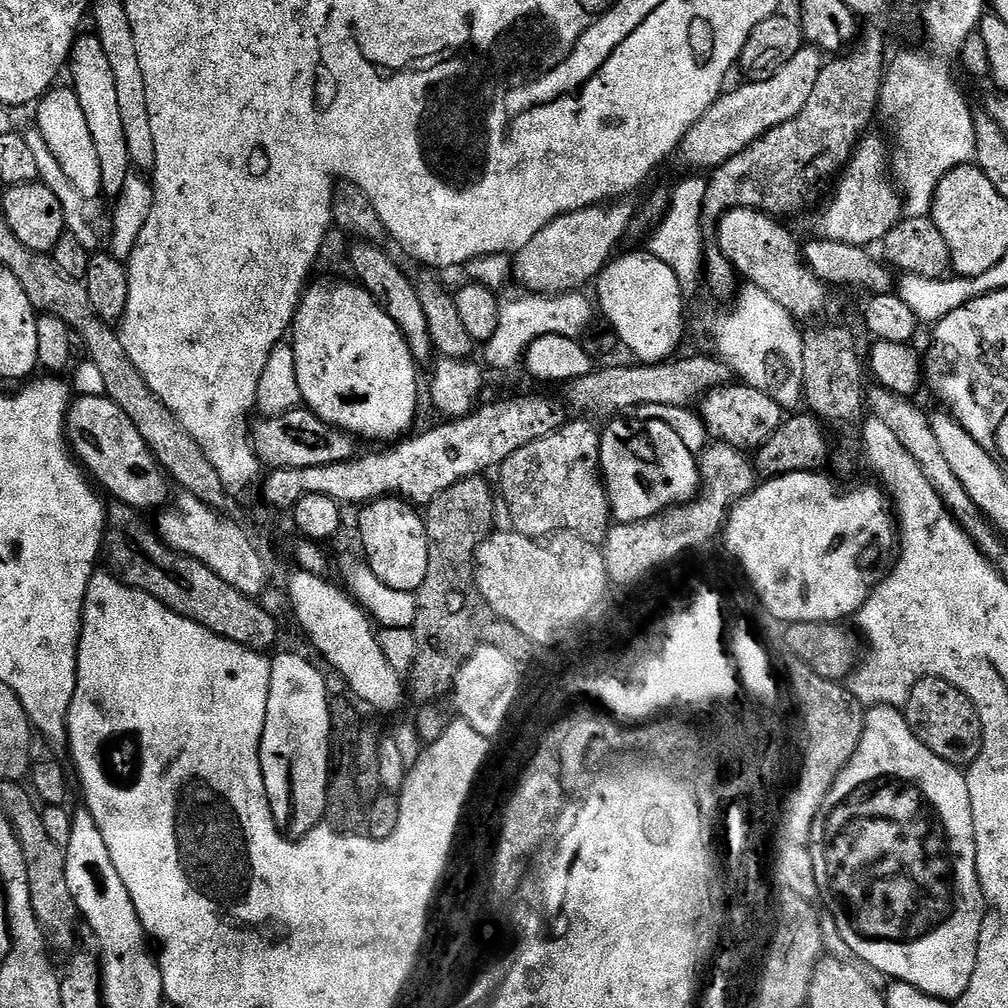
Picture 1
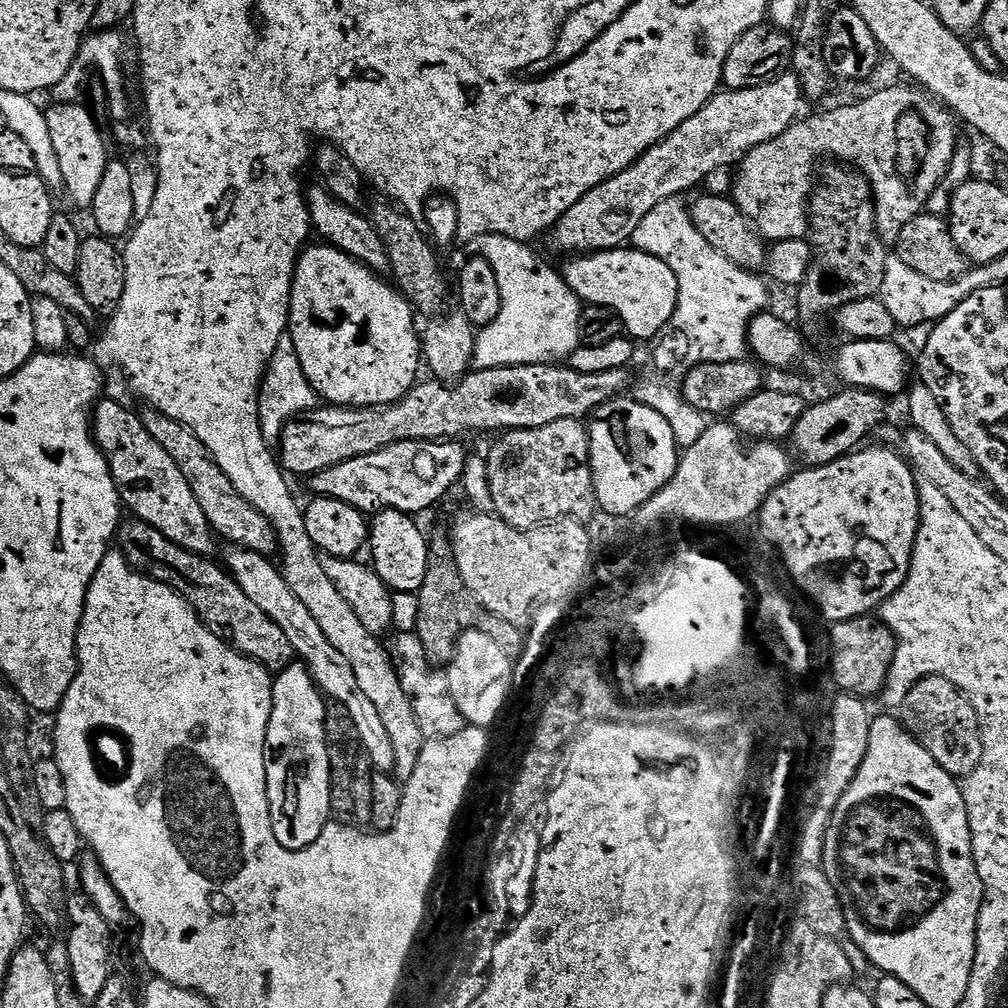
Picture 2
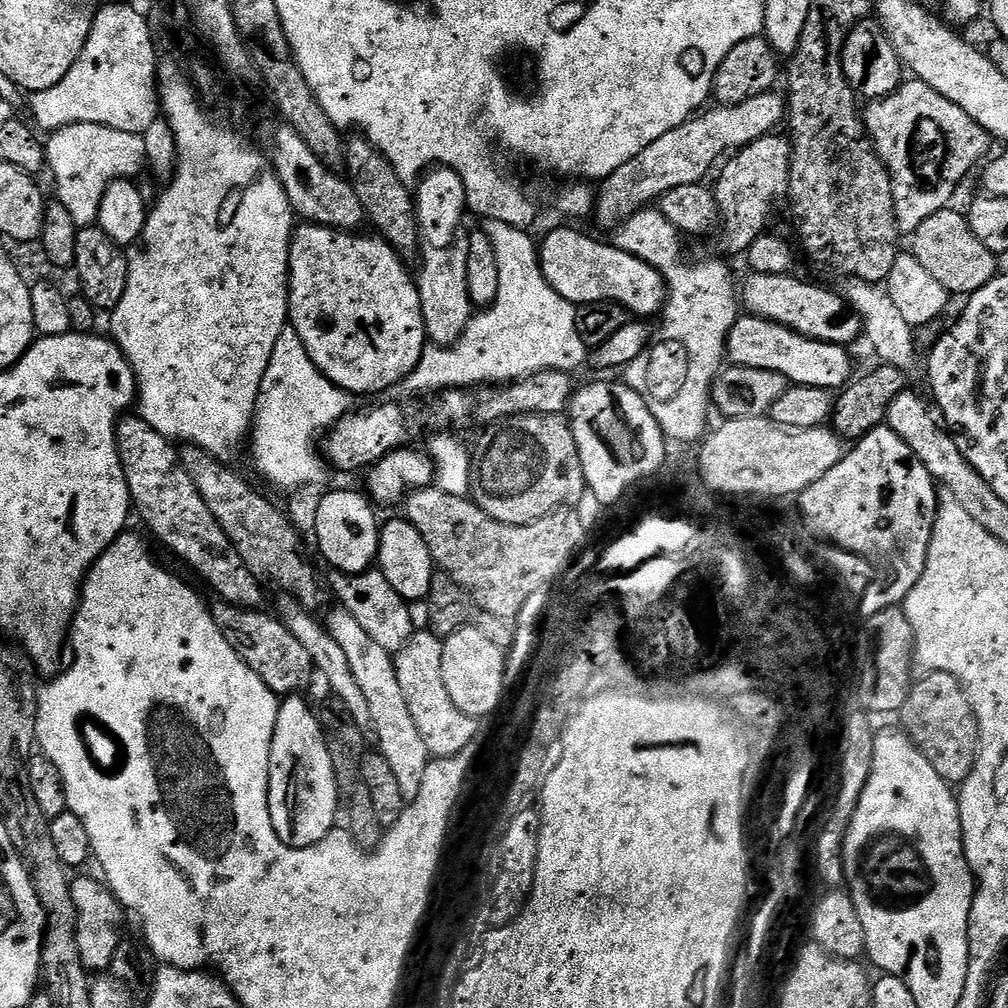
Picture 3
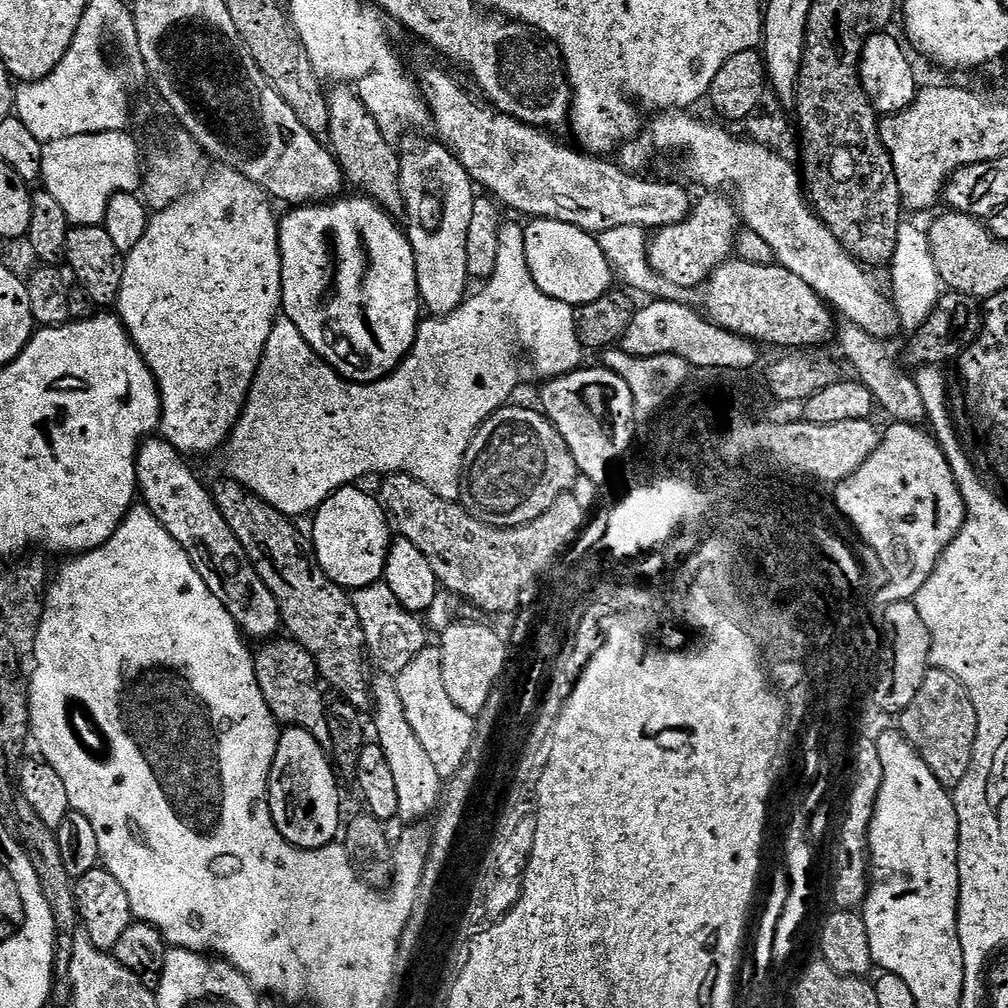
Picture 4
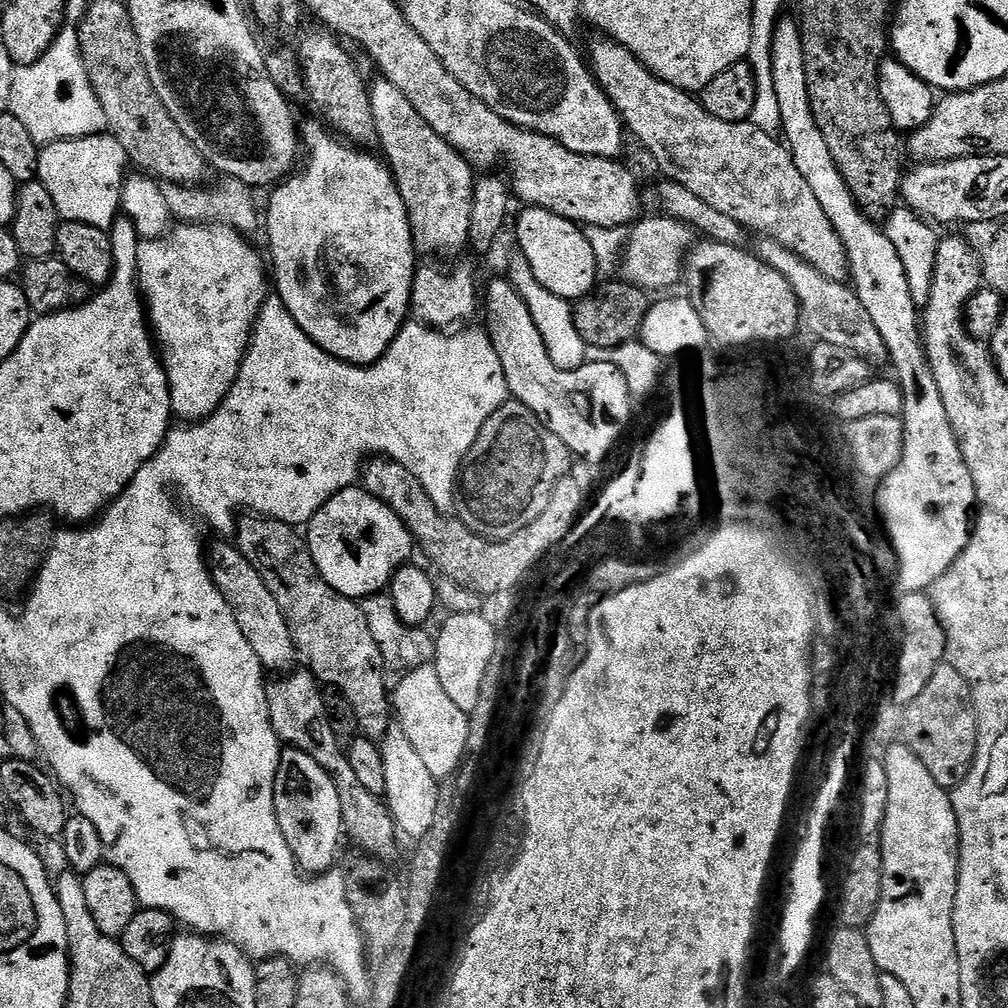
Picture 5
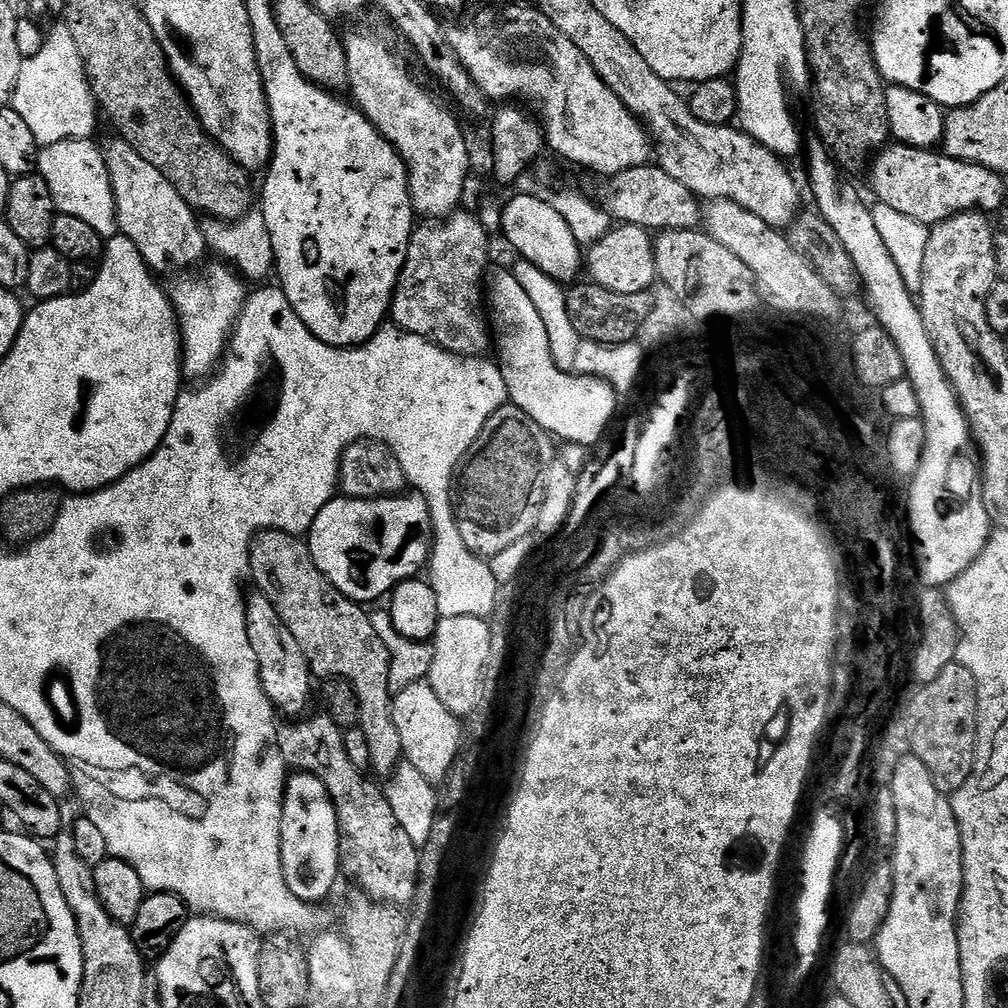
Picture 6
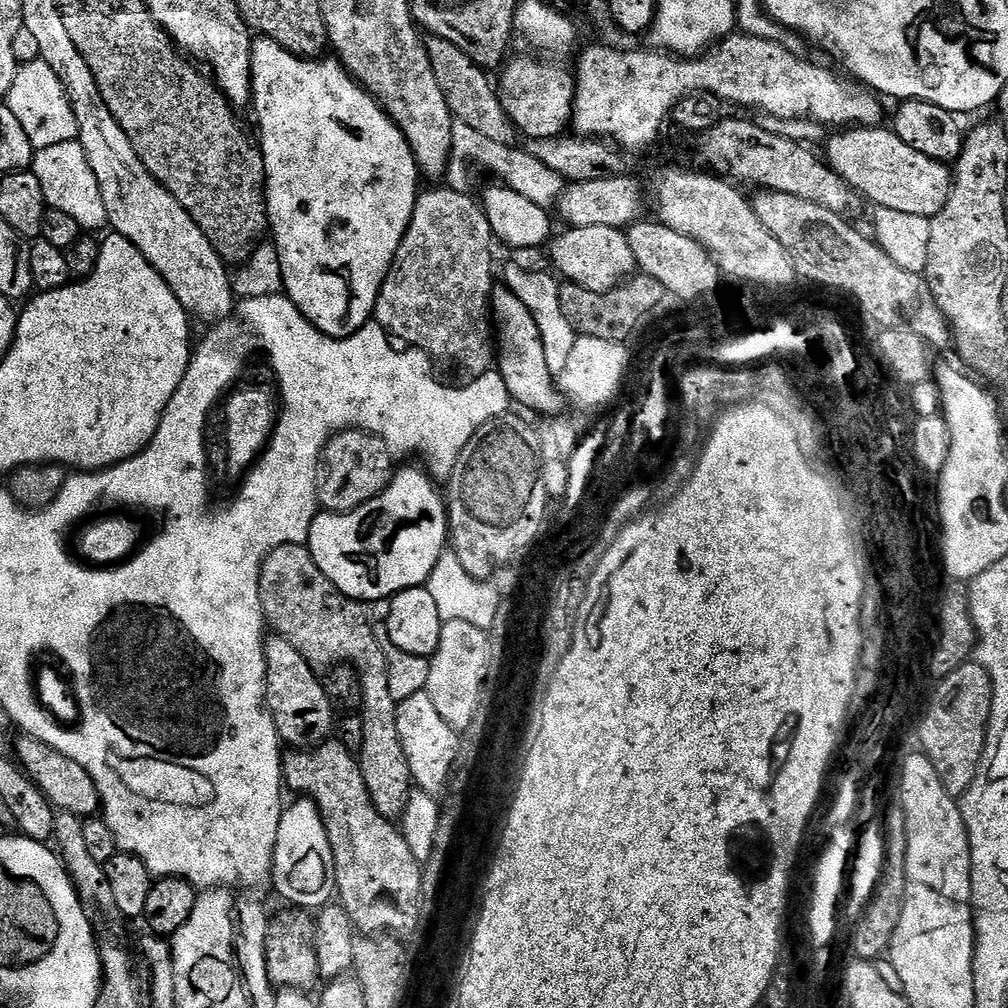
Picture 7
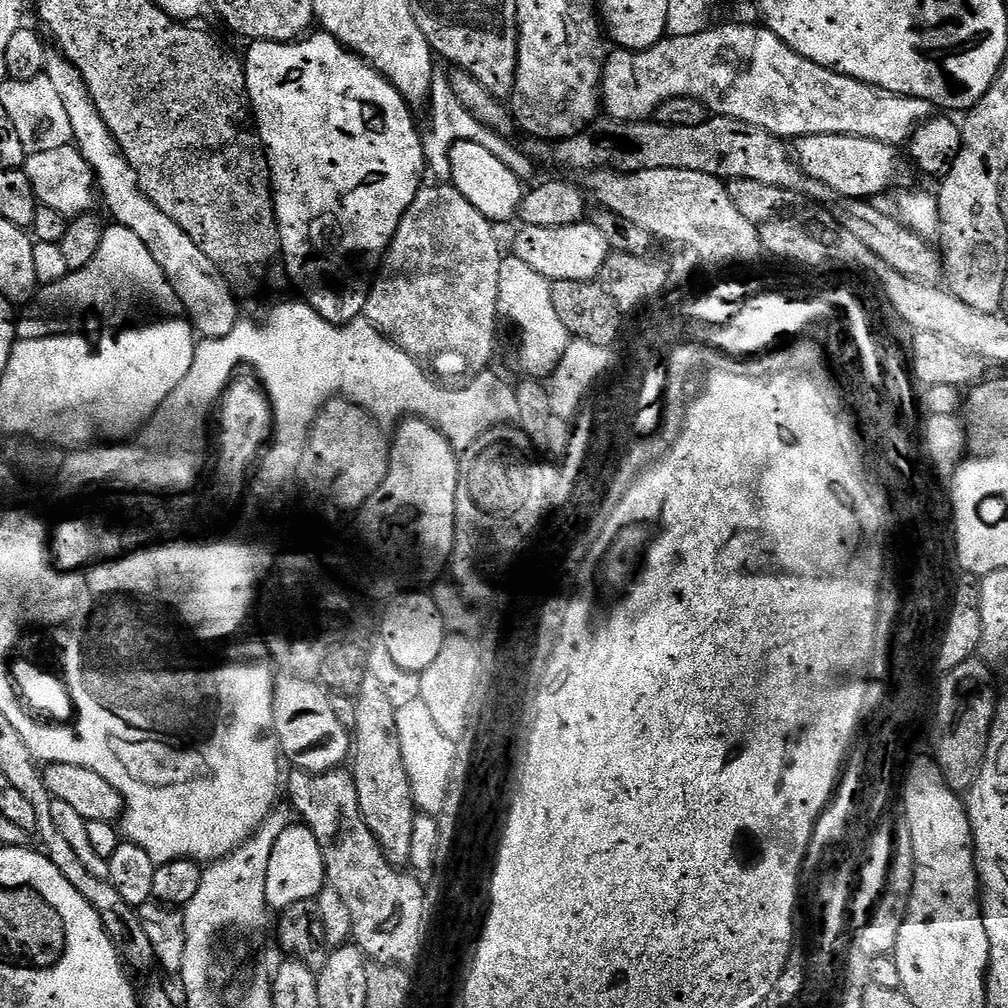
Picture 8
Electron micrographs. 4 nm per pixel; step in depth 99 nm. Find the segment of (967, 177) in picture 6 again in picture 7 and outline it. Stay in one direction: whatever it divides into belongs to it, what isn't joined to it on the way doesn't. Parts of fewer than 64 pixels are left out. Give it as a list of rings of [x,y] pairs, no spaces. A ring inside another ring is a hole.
[[[888,126],[840,130],[837,136],[829,135],[826,163],[855,188],[865,201],[873,200],[875,207],[898,210],[929,218],[937,216],[946,206],[952,189],[953,169],[934,158],[926,158],[919,150],[906,146],[895,130]]]

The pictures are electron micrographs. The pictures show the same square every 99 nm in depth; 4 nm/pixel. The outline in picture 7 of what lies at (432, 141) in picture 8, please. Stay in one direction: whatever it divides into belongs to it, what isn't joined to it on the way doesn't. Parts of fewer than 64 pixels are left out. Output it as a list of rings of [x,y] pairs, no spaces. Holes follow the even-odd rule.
[[[459,122],[453,123],[452,154],[457,161],[461,160],[472,168],[485,168],[490,175],[496,176],[492,178],[503,184],[505,188],[522,194],[522,198],[530,198],[530,202],[543,208],[551,209],[552,203],[555,200],[557,203],[563,197],[566,181],[560,176],[558,170],[552,170],[523,147],[494,142],[478,134],[478,130],[472,129],[471,126]]]

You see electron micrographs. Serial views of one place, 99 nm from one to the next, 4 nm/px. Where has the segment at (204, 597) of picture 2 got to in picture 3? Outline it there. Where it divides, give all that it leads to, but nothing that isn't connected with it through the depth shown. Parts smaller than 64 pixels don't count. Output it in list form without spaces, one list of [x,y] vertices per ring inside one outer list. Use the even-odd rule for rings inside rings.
[[[216,602],[211,605],[212,617],[222,630],[226,642],[262,678],[271,692],[276,693],[277,697],[287,698],[293,694],[303,693],[304,687],[311,682],[314,677],[314,669],[310,654],[306,654],[306,646],[290,634],[290,630],[285,626],[283,620],[275,615],[267,616],[264,610],[249,610],[247,608],[235,608],[232,604]]]

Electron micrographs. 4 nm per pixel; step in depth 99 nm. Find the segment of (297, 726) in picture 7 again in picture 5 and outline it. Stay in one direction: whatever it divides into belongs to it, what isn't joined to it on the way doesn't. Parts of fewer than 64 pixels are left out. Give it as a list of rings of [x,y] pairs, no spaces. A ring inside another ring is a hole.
[[[232,542],[214,545],[207,553],[206,559],[210,565],[212,580],[226,598],[238,622],[238,630],[246,634],[246,642],[250,642],[250,650],[258,654],[260,665],[263,666],[265,673],[287,673],[295,665],[292,663],[297,663],[298,660],[294,638],[290,638],[290,626],[286,626],[286,614],[282,614],[282,606],[278,606],[278,598],[274,598],[274,594],[270,594],[270,586],[262,582],[262,574],[258,574],[254,565]]]

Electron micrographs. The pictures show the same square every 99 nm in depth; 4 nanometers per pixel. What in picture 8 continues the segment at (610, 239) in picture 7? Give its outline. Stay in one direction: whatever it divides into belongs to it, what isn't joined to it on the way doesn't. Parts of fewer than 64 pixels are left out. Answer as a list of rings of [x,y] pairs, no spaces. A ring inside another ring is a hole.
[[[581,222],[574,226],[524,226],[516,236],[514,255],[522,258],[547,280],[582,282],[593,280],[600,273],[610,255],[606,234],[594,222]]]

